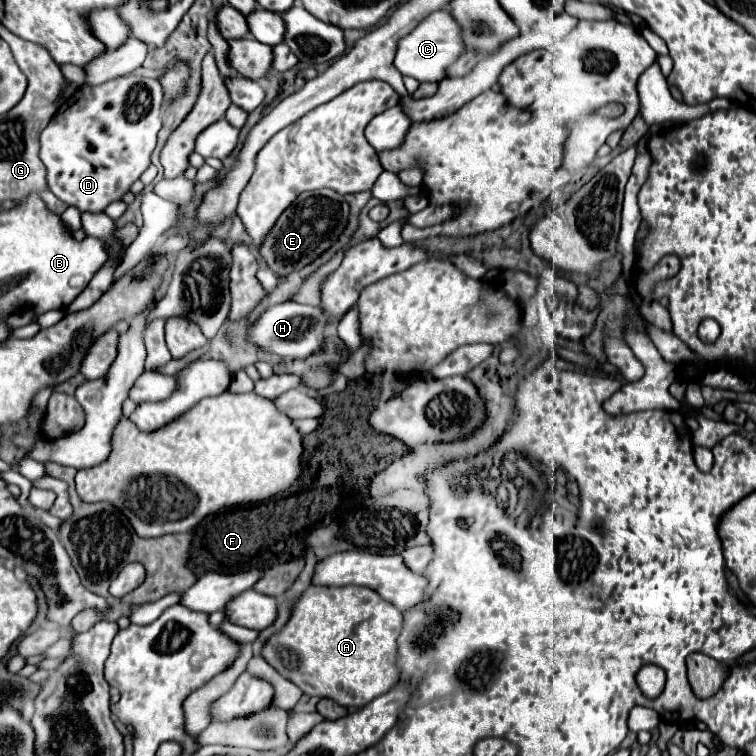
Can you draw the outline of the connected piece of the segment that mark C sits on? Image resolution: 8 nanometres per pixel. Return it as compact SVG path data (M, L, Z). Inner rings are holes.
M437 10L431 12L425 20L417 24L417 28L401 40L401 46L395 54L395 68L403 76L411 76L419 82L441 82L449 76L449 68L459 60L461 54L465 54L465 40L463 30L459 22L453 18L449 10Z

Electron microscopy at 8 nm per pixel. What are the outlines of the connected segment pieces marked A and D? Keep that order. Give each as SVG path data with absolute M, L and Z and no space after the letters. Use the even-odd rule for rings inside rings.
M313 586L299 598L289 622L273 636L265 648L265 660L287 680L297 684L307 696L331 698L341 706L363 708L383 692L397 686L401 670L397 666L397 638L403 628L403 614L375 590L365 586Z
M129 74L109 80L99 86L81 86L77 92L61 104L49 126L41 132L41 160L47 168L49 190L67 206L75 206L79 212L99 214L111 202L121 200L135 180L149 168L151 152L157 144L157 132L161 128L163 88L159 80Z

